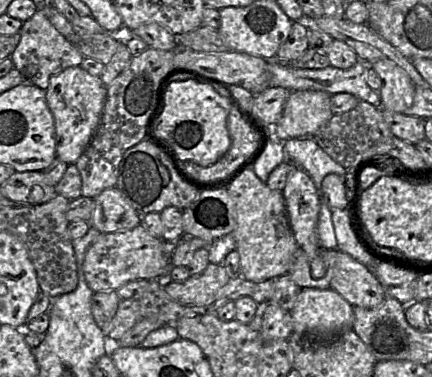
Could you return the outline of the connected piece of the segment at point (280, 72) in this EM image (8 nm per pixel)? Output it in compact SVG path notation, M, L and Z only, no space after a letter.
M360 60L351 68L342 70L332 66L324 69L298 69L289 64L281 64L277 61L268 61L268 70L271 74L271 87L282 87L289 91L315 90L324 91L331 95L336 93L348 93L357 97L360 101L371 105L380 106L379 93L371 89L366 83L366 70L369 64Z

